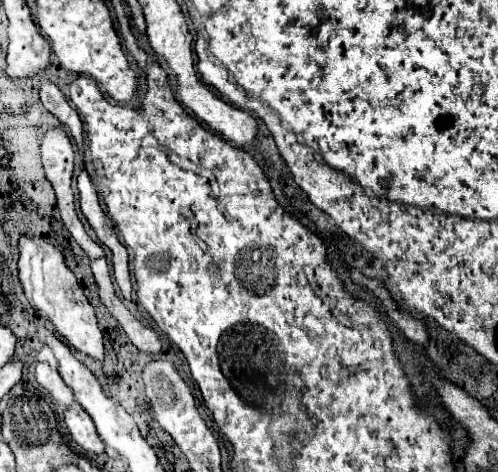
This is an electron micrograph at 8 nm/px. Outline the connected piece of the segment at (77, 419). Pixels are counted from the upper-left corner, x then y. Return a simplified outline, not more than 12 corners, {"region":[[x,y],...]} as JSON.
{"region":[[74,402],[66,412],[72,438],[88,452],[102,454],[88,412]]}

